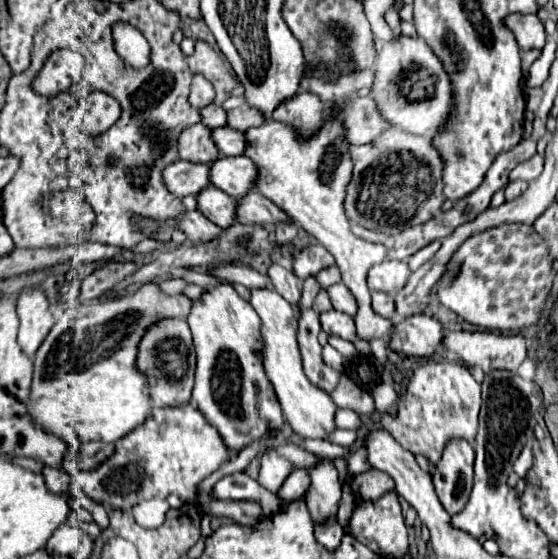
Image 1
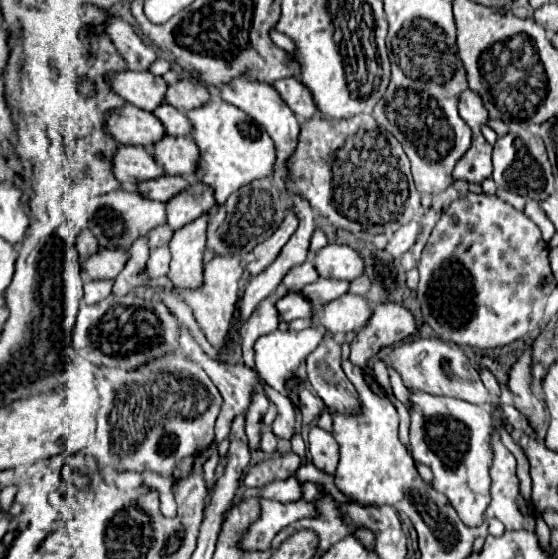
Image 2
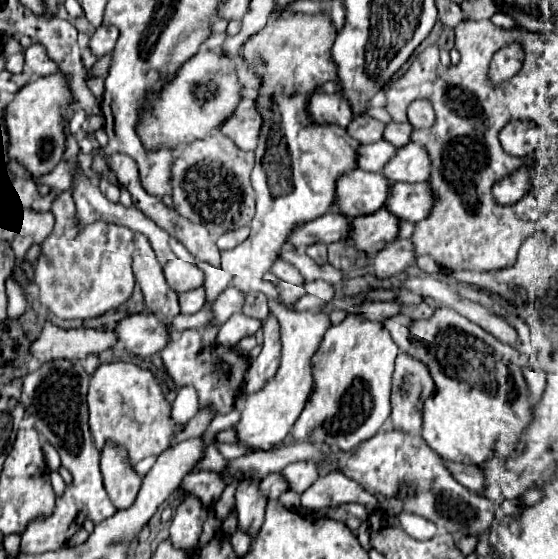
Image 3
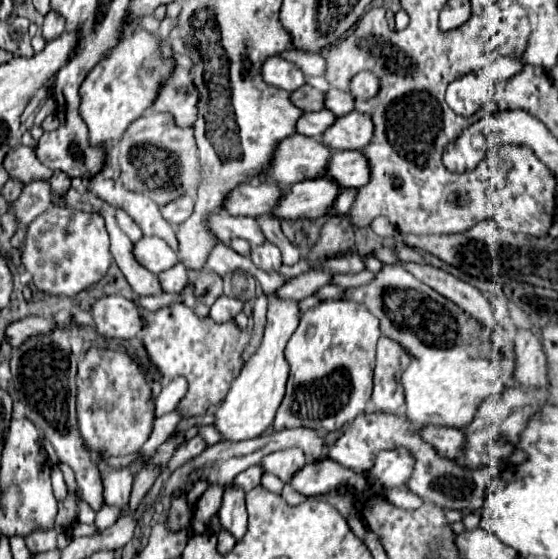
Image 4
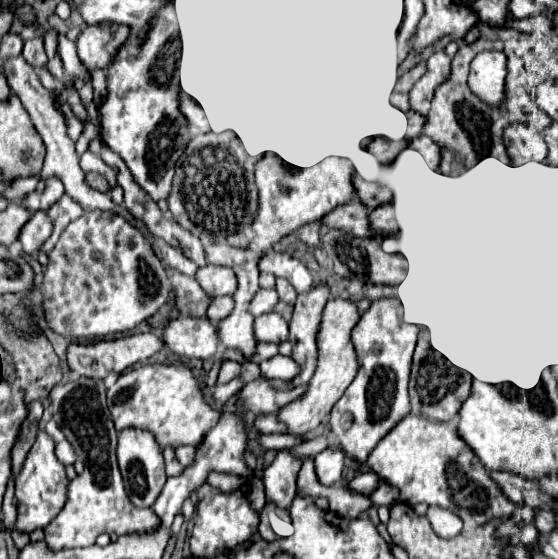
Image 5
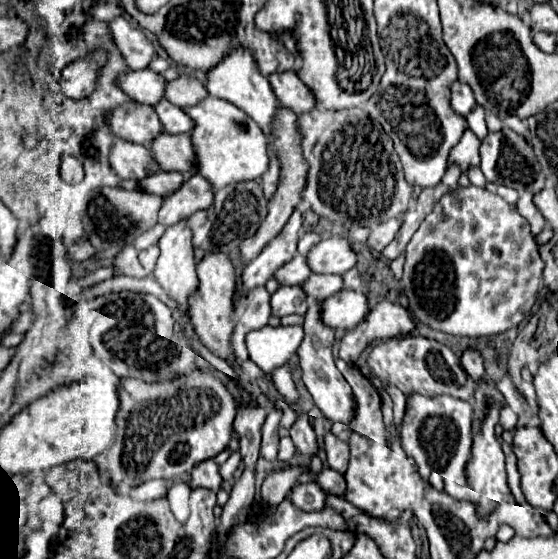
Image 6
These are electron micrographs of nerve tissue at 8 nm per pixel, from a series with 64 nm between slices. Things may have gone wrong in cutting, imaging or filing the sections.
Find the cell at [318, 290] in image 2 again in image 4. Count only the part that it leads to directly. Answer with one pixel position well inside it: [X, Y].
[173, 282]

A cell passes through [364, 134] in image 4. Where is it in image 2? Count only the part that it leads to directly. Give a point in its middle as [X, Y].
[128, 126]

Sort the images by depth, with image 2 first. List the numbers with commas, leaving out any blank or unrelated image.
2, 6, 5, 1, 3, 4

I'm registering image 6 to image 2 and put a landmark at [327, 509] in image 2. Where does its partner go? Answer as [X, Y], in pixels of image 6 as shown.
[340, 515]

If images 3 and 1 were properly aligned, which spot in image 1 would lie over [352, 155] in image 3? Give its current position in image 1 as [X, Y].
[260, 144]

